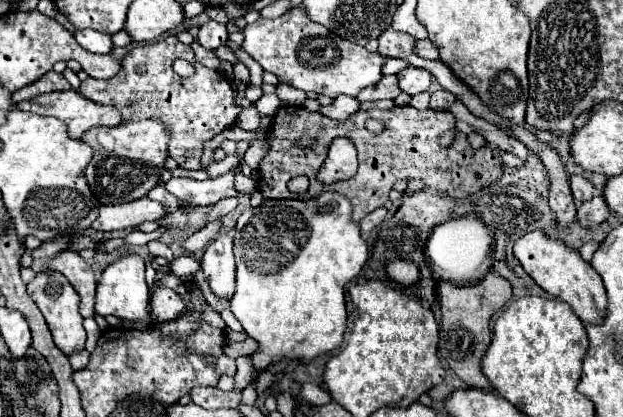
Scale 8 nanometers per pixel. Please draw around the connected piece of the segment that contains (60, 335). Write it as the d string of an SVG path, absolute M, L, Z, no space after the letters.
M42 271L28 283L28 295L42 311L58 349L62 349L62 353L66 353L66 355L82 351L84 343L86 343L86 331L82 327L82 315L78 313L80 297L74 291L74 287L66 281L66 277L62 273L56 273L56 271Z

